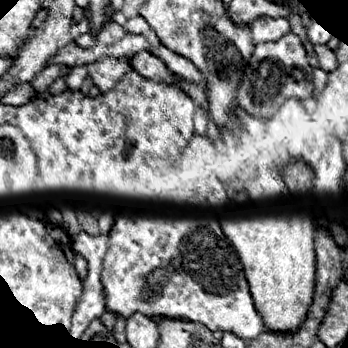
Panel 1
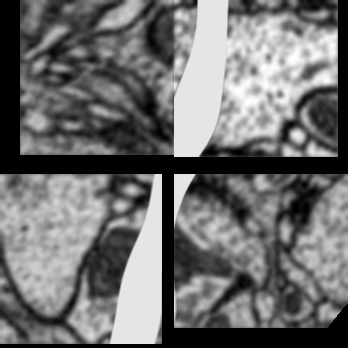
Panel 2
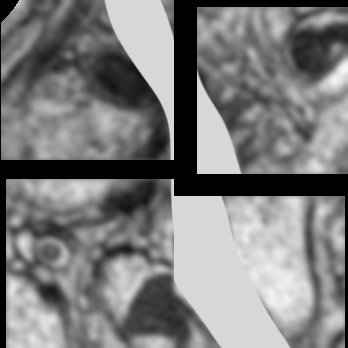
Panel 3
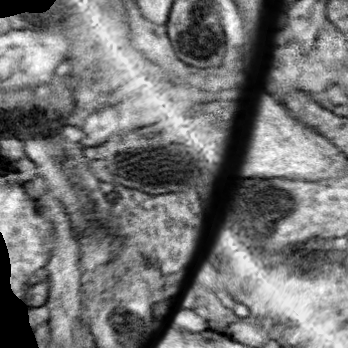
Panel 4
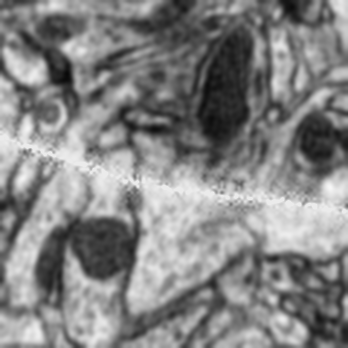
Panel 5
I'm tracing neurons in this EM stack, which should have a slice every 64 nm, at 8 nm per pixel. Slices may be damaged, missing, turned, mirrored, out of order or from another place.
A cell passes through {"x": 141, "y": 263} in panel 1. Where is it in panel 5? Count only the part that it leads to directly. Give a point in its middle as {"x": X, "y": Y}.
{"x": 98, "y": 259}

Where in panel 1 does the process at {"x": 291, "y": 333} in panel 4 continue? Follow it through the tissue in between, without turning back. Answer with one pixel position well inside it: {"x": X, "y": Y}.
{"x": 142, "y": 332}

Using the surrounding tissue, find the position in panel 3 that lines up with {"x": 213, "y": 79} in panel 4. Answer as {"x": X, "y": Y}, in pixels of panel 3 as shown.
{"x": 291, "y": 88}

